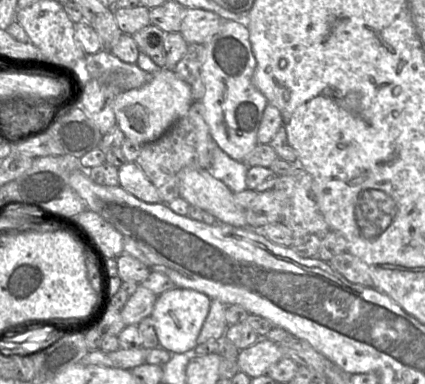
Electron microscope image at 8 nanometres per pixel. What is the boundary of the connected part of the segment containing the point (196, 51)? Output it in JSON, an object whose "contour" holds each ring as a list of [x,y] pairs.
{"contour":[[[189,44],[183,58],[173,71],[185,81],[190,89],[193,101],[201,101],[204,95],[204,85],[201,78],[204,45]]]}

